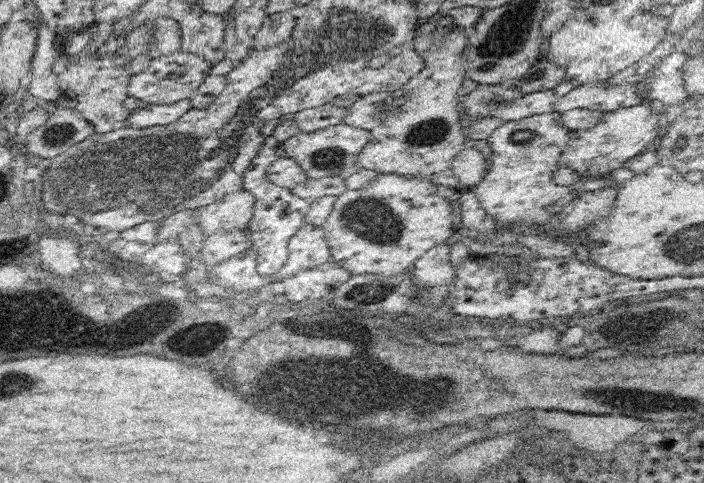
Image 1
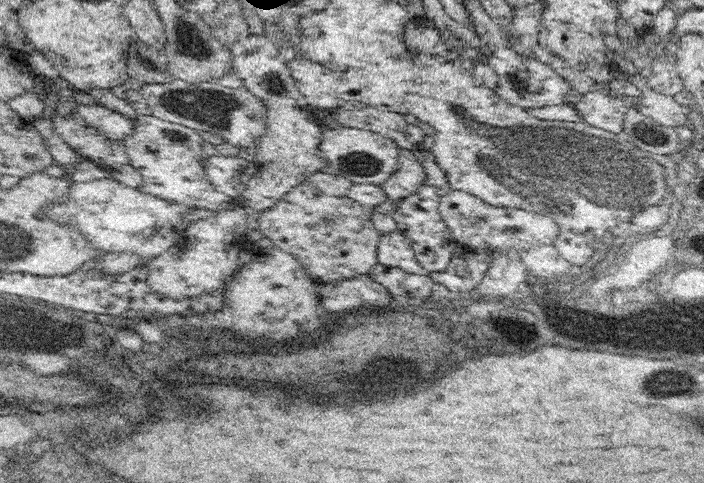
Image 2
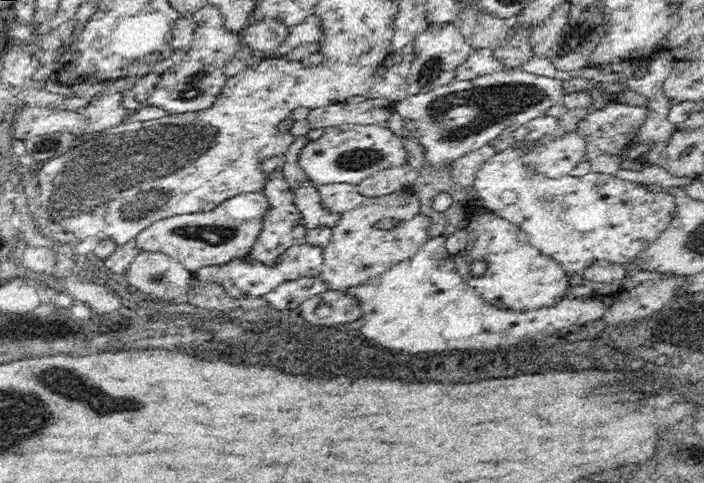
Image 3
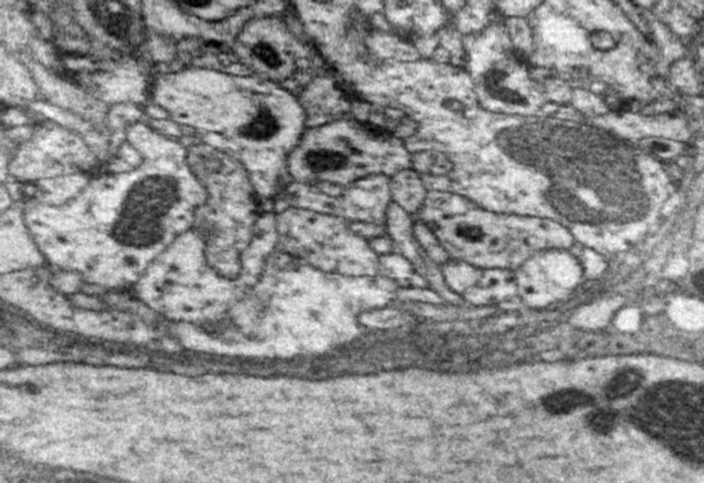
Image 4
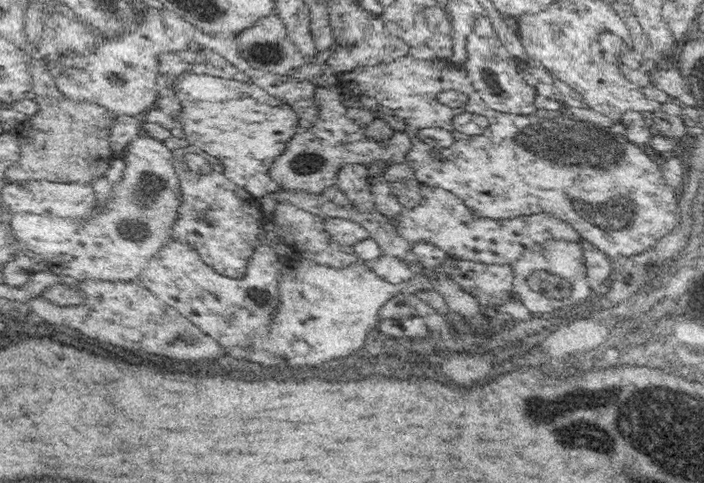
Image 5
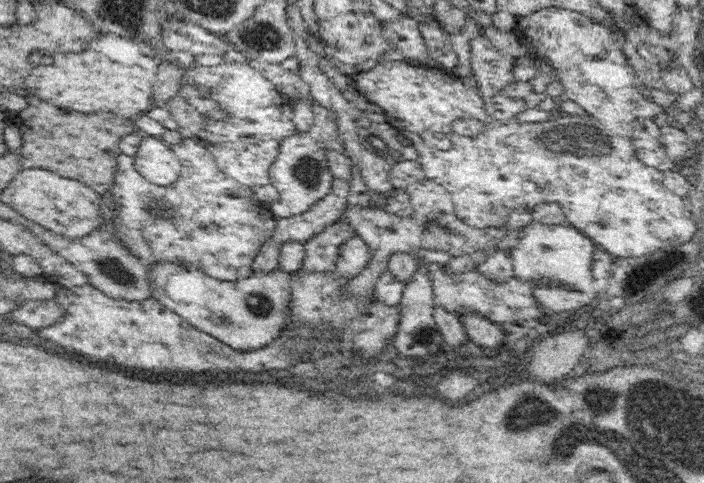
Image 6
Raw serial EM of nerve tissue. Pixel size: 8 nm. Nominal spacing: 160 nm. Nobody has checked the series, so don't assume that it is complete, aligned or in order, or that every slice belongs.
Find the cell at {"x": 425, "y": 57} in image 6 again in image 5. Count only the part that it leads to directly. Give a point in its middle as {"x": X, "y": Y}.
{"x": 411, "y": 0}

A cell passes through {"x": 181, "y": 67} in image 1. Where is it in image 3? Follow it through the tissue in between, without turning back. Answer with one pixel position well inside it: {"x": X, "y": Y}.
{"x": 192, "y": 88}

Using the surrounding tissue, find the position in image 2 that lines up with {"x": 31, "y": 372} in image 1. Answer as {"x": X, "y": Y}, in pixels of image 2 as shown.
{"x": 671, "y": 375}

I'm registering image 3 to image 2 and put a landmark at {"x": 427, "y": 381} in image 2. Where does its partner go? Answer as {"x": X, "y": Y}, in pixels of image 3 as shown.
{"x": 278, "y": 387}

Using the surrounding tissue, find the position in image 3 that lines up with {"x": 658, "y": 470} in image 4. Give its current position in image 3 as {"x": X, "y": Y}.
{"x": 45, "y": 470}

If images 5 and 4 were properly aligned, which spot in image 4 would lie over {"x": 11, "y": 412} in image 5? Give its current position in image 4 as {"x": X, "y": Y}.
{"x": 8, "y": 410}

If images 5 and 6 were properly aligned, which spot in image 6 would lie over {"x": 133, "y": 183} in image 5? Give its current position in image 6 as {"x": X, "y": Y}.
{"x": 138, "y": 181}

